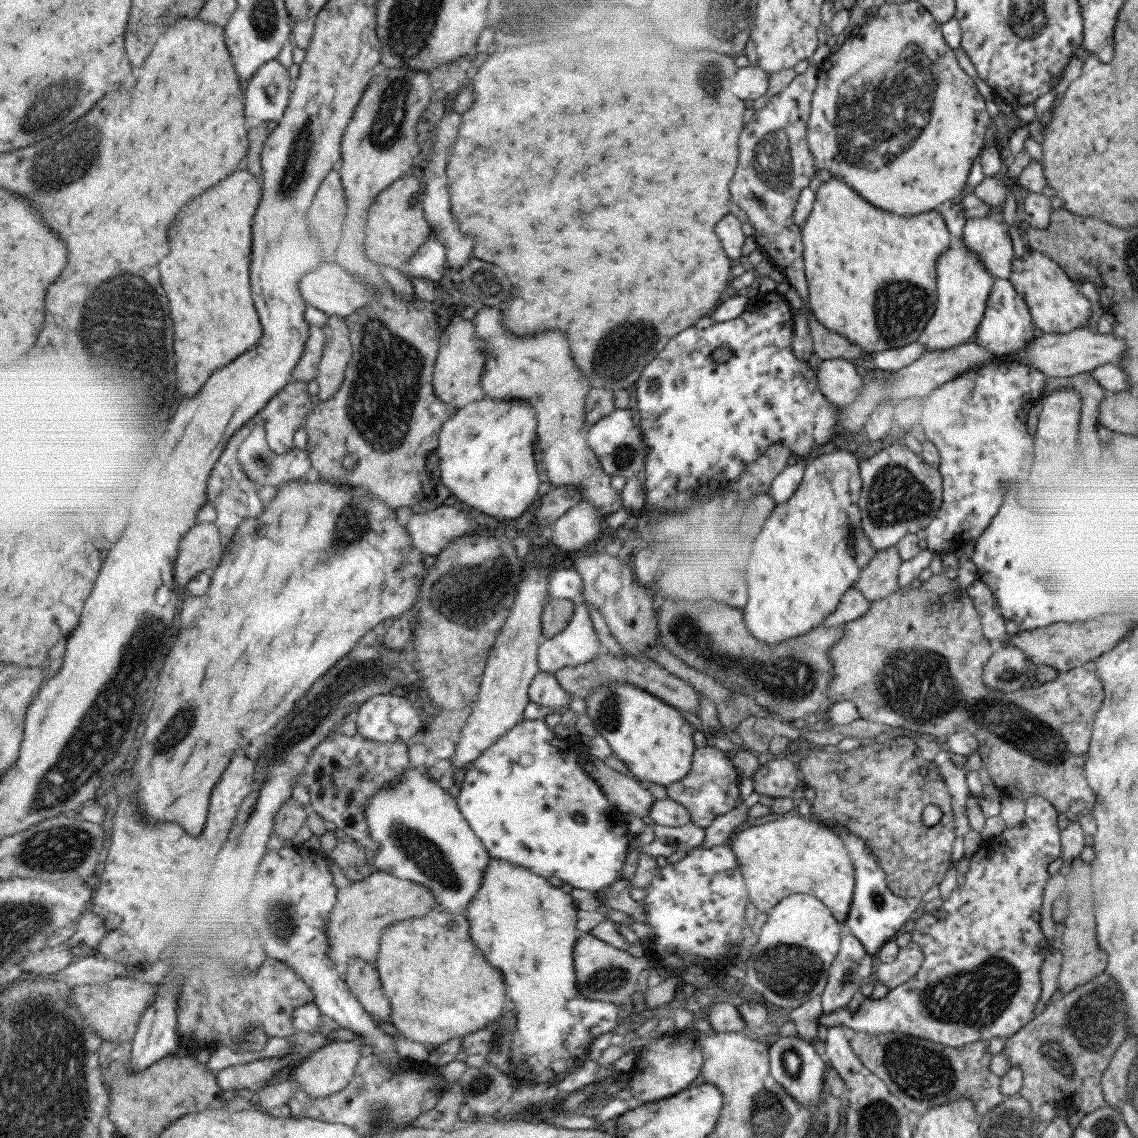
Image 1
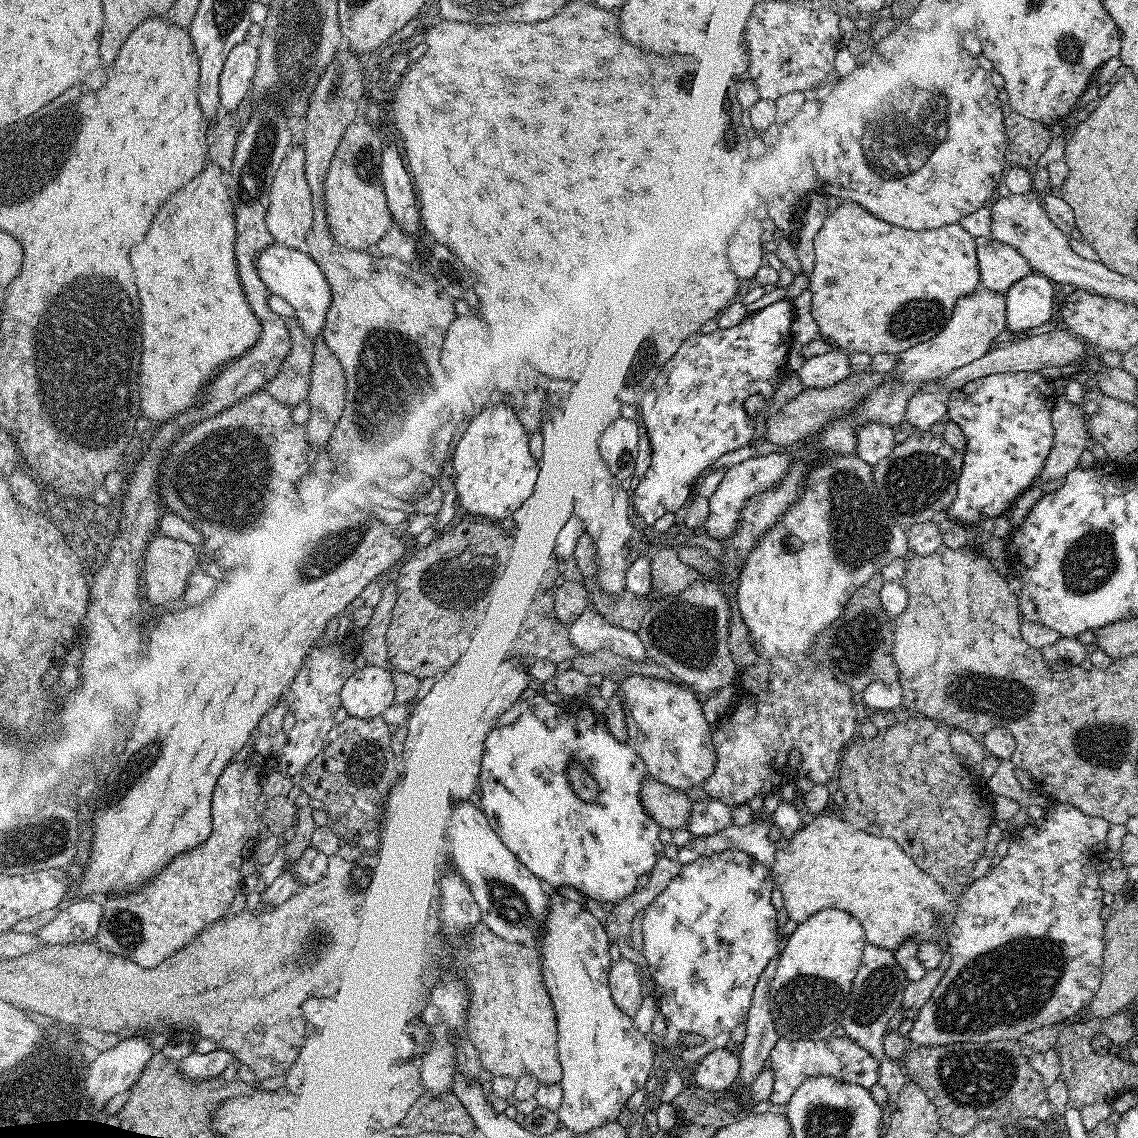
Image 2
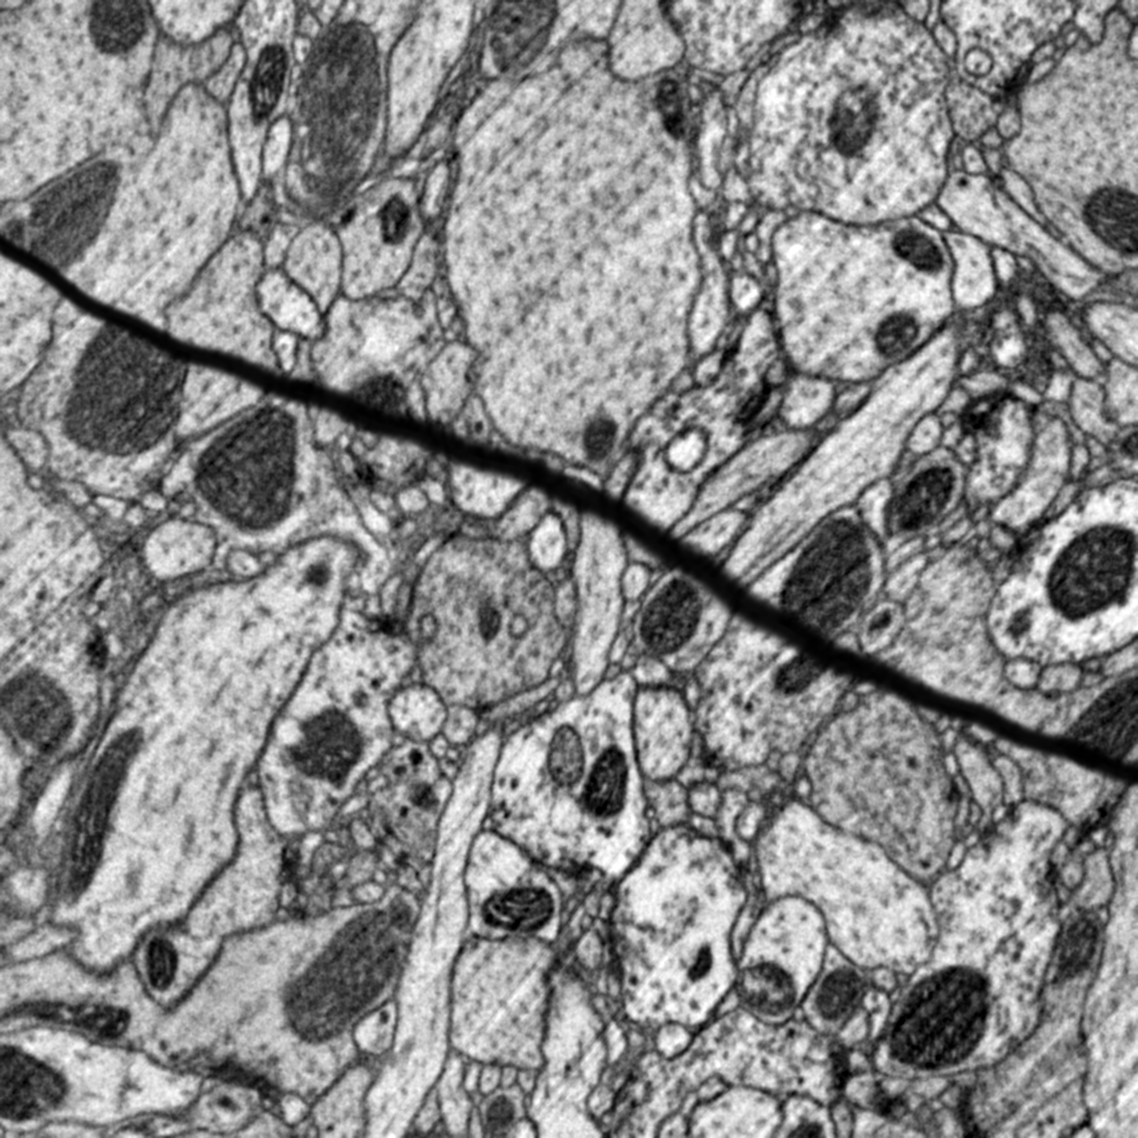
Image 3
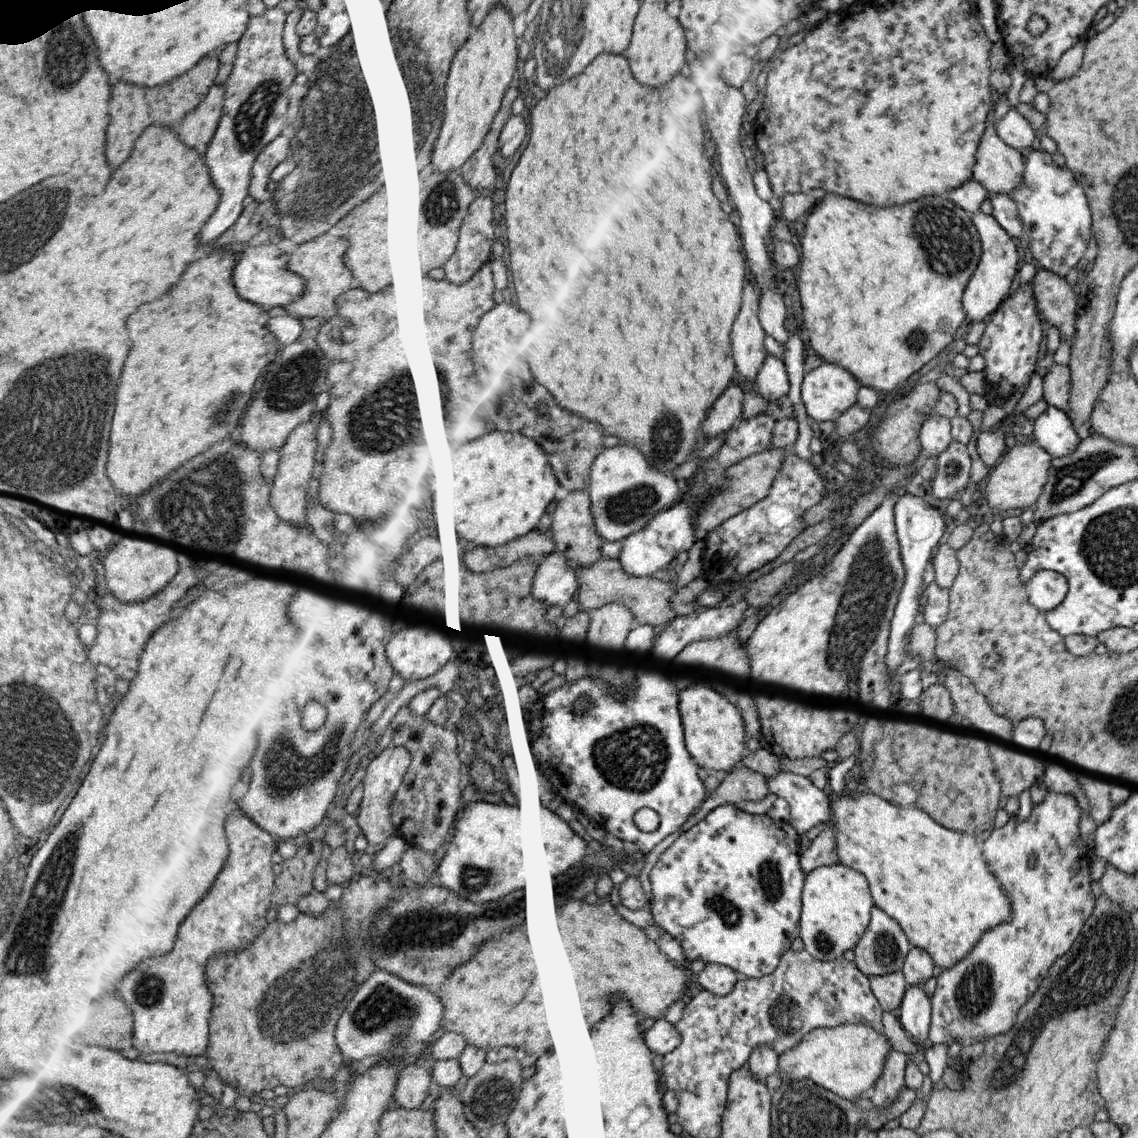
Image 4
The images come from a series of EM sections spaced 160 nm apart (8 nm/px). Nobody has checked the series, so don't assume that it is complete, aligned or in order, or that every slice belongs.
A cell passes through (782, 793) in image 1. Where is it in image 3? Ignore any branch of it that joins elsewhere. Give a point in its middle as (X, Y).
(777, 670)

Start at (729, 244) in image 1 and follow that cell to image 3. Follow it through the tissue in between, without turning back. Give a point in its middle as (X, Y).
(709, 314)

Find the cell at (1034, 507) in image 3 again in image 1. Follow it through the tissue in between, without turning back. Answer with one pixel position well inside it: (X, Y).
(1056, 447)

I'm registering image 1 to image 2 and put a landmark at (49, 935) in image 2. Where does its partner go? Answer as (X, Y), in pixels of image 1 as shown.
(44, 953)

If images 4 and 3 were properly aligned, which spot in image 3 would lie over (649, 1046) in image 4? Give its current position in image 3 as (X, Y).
(595, 1111)

